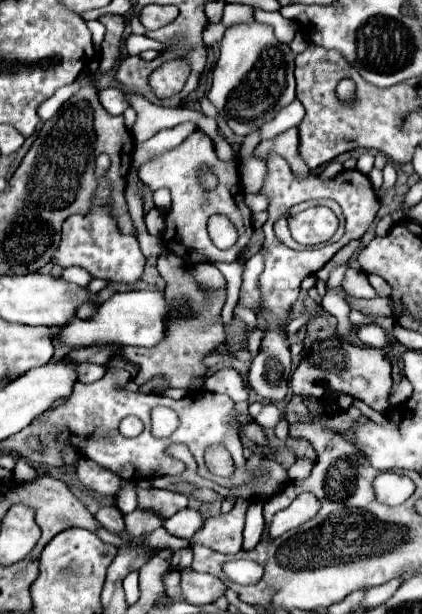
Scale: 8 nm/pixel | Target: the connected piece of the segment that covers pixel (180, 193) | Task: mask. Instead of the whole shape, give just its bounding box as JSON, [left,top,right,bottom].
[139,130,253,264]

